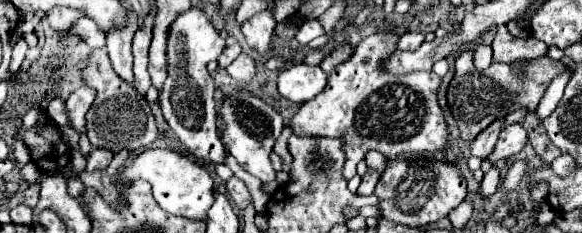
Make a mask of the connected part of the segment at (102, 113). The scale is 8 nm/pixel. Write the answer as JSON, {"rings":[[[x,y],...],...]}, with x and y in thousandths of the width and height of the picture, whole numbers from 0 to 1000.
{"rings":[[[163,215],[153,249],[153,275],[149,292],[143,300],[143,326],[146,326],[146,361],[149,369],[160,369],[167,386],[167,421],[160,438],[160,455],[153,464],[149,481],[149,584],[153,584],[153,609],[160,627],[170,627],[170,635],[201,635],[204,644],[239,644],[242,627],[253,635],[263,618],[263,601],[270,592],[270,532],[266,532],[266,506],[263,506],[263,481],[249,429],[249,412],[242,412],[229,361],[218,361],[211,352],[191,266],[187,266],[187,240],[184,240],[184,215]]]}

